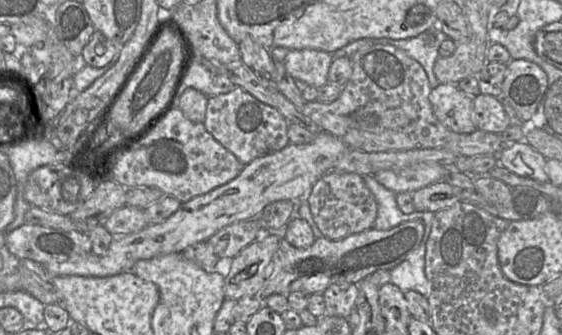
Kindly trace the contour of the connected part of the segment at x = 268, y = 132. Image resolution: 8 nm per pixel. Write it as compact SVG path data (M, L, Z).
M241 87L233 91L209 97L203 122L206 130L244 165L268 153L279 151L290 144L287 130L289 122L275 108L260 102Z

